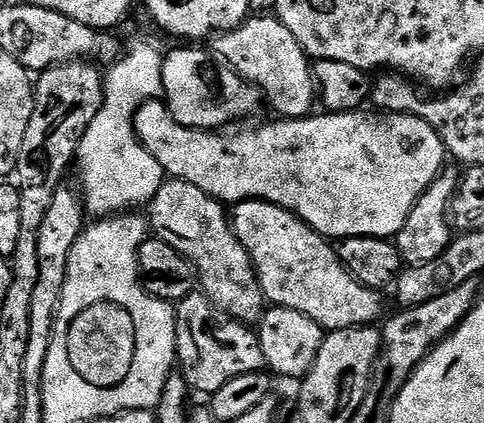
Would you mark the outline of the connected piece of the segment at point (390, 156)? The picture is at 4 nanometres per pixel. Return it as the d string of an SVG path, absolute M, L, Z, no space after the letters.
M163 99L147 100L134 114L132 125L143 146L173 180L185 180L221 202L265 200L293 212L315 232L339 242L348 236L394 238L402 230L416 199L446 167L444 143L422 118L383 110L328 112L301 120L272 118L269 124L229 124L223 130L182 126Z

